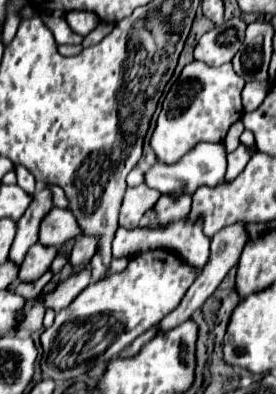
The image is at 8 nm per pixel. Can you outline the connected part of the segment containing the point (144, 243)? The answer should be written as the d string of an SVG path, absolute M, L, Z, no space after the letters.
M183 221L183 223L163 227L163 229L159 229L159 227L137 227L137 229L119 227L111 245L113 245L111 251L113 251L115 259L119 259L123 255L137 255L147 249L149 251L151 249L167 249L171 253L175 251L179 257L183 257L183 261L189 261L189 263L197 265L197 269L199 269L201 265L207 263L207 257L209 257L209 239L203 233L201 223L197 223L197 221Z

